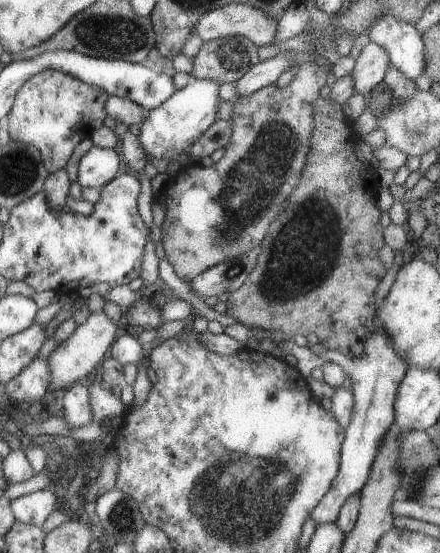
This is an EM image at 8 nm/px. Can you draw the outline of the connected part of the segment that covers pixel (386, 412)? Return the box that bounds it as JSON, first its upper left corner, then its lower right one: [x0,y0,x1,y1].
[309,322,407,526]

